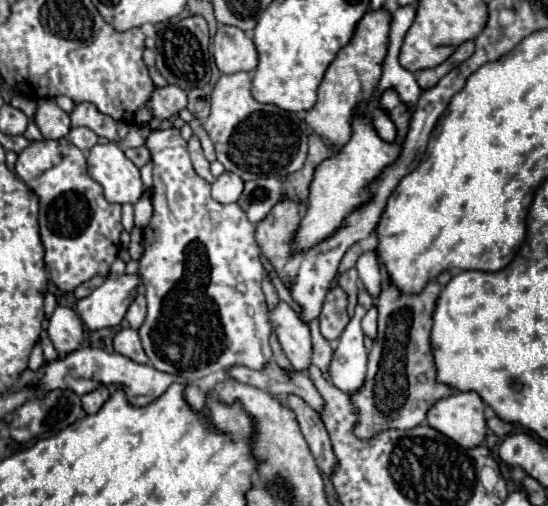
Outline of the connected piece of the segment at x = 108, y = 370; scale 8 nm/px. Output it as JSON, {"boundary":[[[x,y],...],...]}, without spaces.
{"boundary":[[[79,348],[75,352],[69,352],[65,358],[55,358],[51,362],[45,364],[45,374],[43,378],[35,384],[35,390],[37,394],[47,394],[51,390],[71,390],[79,396],[87,394],[91,390],[91,386],[119,386],[129,404],[131,406],[147,406],[151,402],[155,402],[173,382],[179,382],[185,386],[185,400],[187,404],[195,410],[195,412],[203,412],[205,406],[207,406],[207,392],[201,390],[197,384],[191,384],[187,380],[179,380],[179,376],[171,376],[167,372],[159,372],[157,368],[153,368],[151,364],[139,364],[139,362],[133,362],[131,358],[127,356],[121,356],[121,354],[109,354],[101,348]]]}

